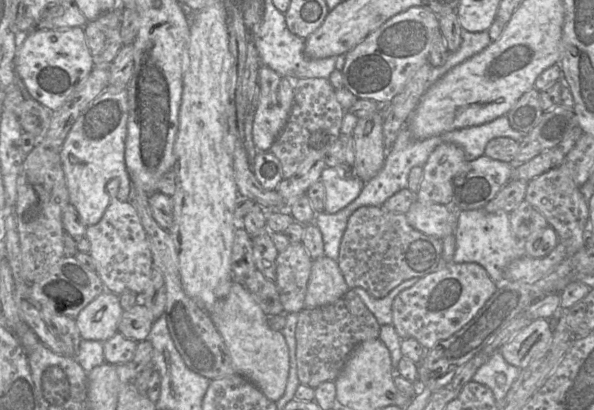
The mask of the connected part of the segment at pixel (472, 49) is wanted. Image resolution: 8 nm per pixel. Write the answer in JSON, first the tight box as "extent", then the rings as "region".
{"extent":[425,28,491,91],"region":[[[462,28],[462,43],[456,52],[450,52],[446,62],[442,66],[431,68],[428,80],[425,84],[425,91],[438,79],[444,76],[450,69],[478,54],[491,44],[488,31],[469,32]]]}

